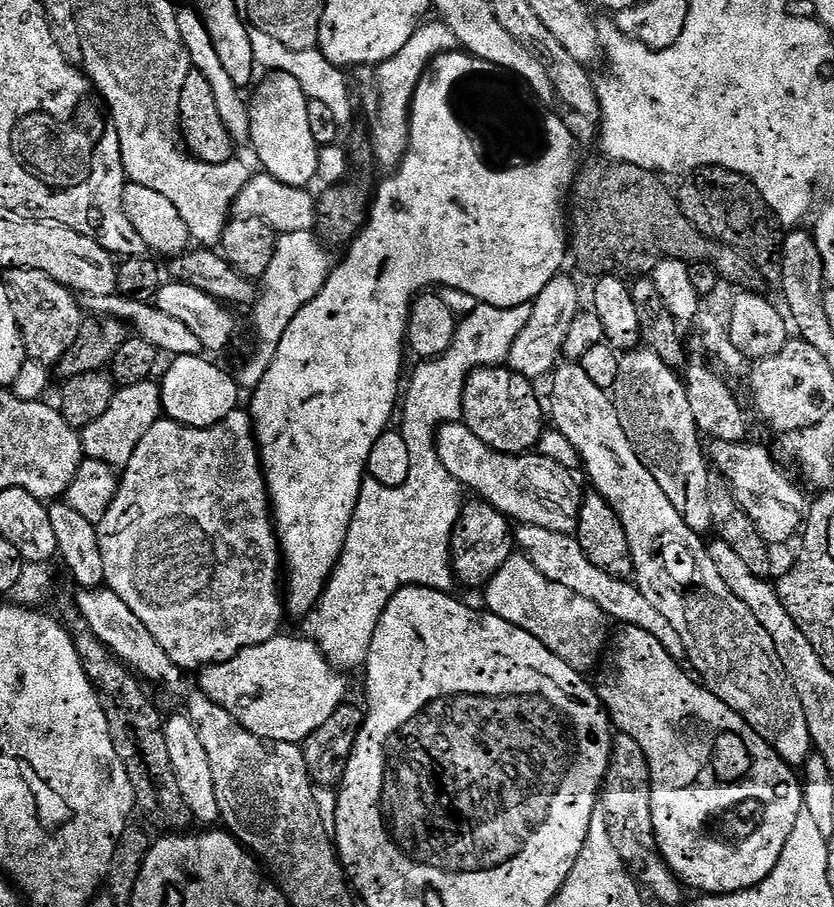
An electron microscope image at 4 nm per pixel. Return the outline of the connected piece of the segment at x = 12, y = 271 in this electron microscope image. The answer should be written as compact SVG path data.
M10 268L3 273L2 282L12 299L16 321L22 334L27 359L54 366L74 346L82 319L82 304L66 284L59 284L42 270Z

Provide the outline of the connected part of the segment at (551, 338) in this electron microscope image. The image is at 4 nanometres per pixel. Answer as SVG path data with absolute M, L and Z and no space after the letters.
M567 274L556 276L532 301L530 322L514 342L506 364L512 371L522 374L528 380L539 381L539 376L547 377L561 363L564 343L575 316L581 312L580 288L576 280Z

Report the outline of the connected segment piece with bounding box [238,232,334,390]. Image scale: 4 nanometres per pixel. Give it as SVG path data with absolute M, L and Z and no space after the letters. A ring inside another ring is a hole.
M285 232L276 241L274 258L270 258L270 270L262 277L262 289L251 309L252 324L256 327L256 353L249 364L244 364L238 372L241 389L254 390L266 374L270 362L275 358L278 342L286 334L286 326L322 290L334 267L334 259L329 249L312 232Z

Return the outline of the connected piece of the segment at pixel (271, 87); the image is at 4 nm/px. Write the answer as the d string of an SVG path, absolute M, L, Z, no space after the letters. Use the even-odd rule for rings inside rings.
M269 71L255 90L250 104L250 134L256 148L256 154L263 168L269 175L286 182L295 188L308 188L311 180L319 175L317 162L320 157L320 146L310 132L308 97L302 90L301 83L292 74L285 71Z

